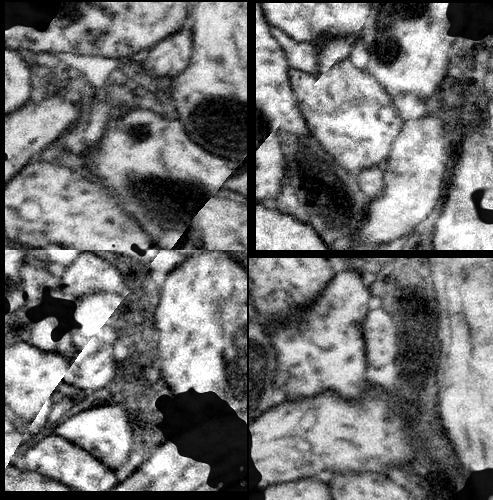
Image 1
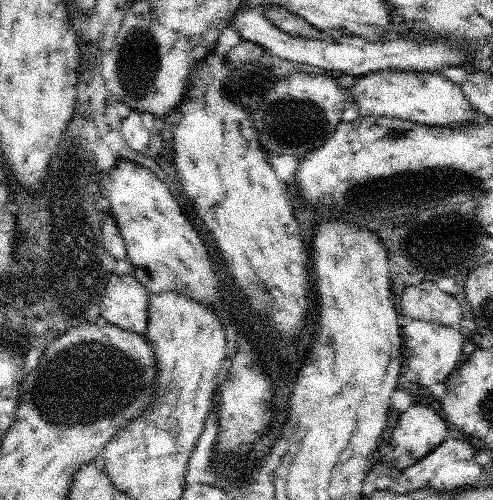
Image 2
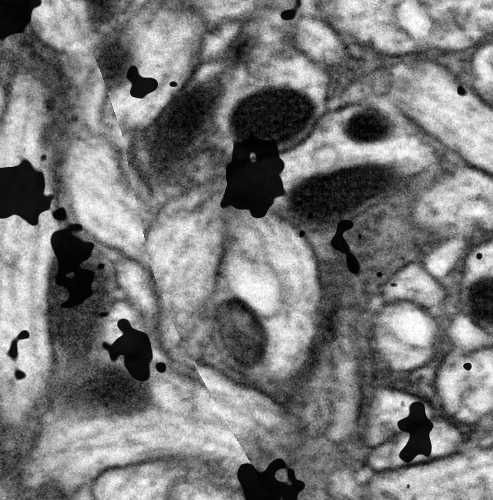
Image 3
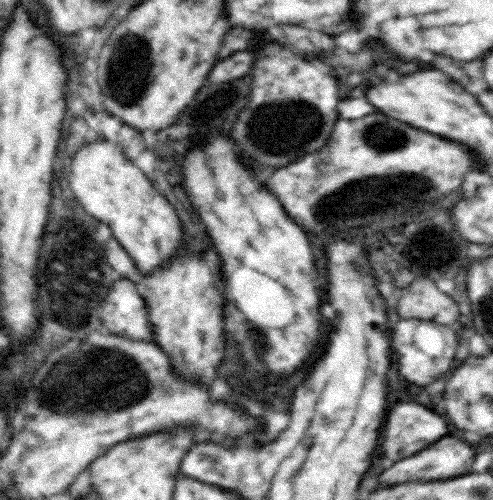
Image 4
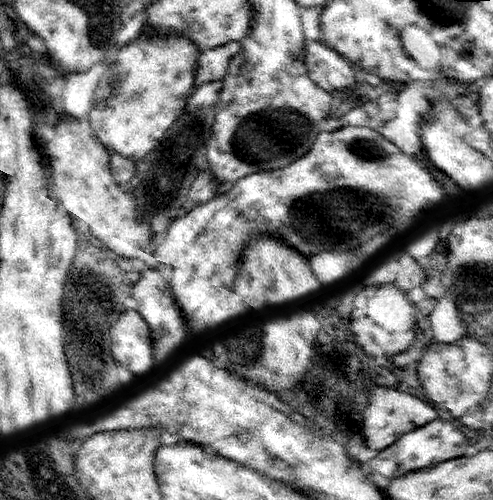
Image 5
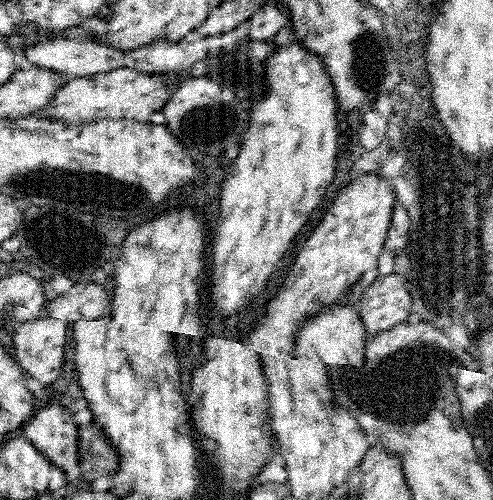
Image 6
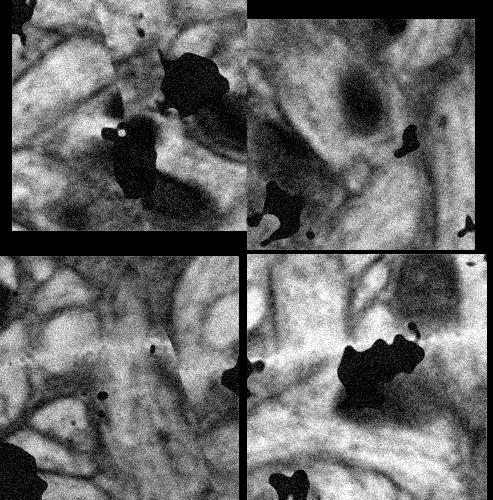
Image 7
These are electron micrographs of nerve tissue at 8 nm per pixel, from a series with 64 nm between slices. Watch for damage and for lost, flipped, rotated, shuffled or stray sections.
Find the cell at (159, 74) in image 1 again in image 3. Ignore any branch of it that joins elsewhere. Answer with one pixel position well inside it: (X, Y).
(320, 41)

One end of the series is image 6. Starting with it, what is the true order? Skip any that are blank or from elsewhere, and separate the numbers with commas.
6, 2, 4, 7, 3, 5, 1

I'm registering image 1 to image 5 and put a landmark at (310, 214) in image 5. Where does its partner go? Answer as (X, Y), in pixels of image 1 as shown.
(190, 200)

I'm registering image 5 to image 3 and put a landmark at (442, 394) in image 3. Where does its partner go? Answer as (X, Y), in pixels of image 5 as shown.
(428, 383)

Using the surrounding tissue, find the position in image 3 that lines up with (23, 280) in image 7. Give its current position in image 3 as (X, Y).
(456, 276)

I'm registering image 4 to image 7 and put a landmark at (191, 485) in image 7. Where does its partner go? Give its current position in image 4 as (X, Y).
(281, 492)

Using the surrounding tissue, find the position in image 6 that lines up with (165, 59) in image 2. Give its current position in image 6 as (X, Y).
(345, 62)

